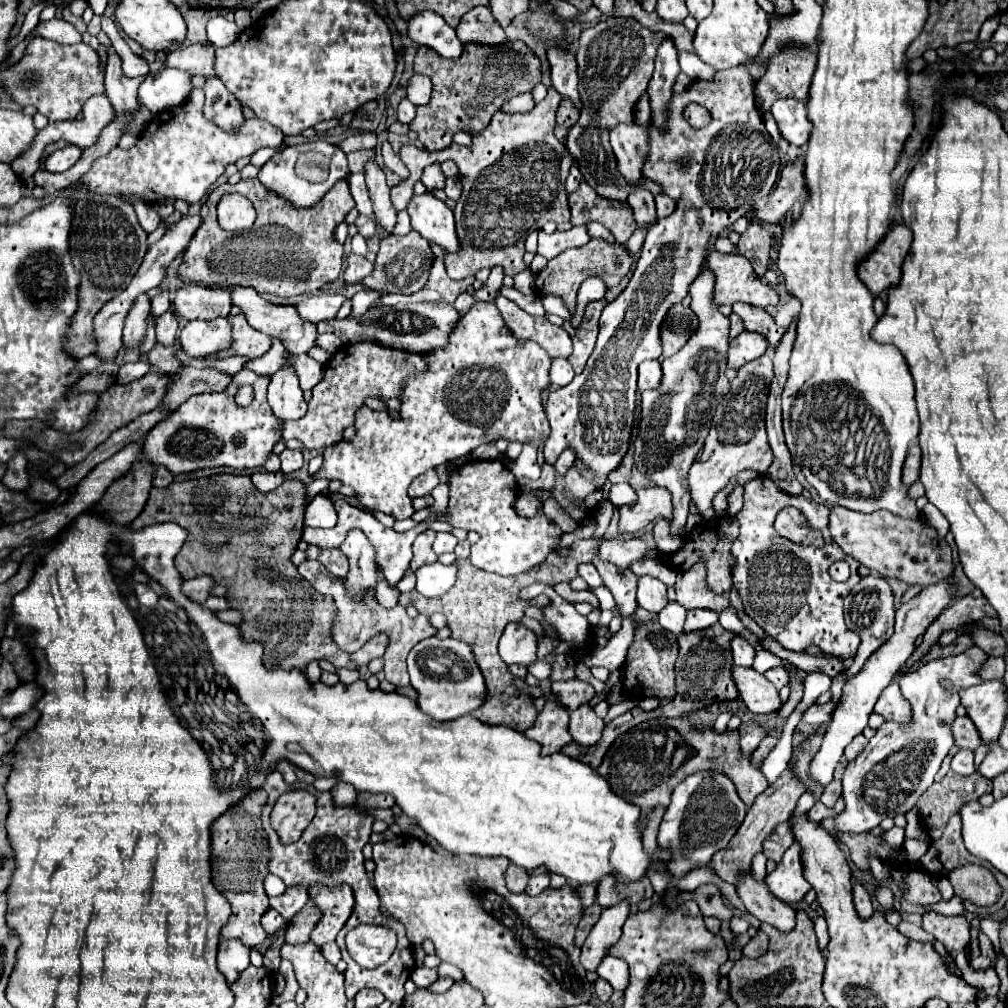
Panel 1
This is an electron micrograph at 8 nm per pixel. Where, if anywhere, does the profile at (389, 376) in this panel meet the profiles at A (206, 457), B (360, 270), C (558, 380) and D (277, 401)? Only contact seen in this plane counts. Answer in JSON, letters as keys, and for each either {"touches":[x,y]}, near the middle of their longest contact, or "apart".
{"A":{"touches":[281,429]},"B":"apart","C":"apart","D":{"touches":[301,417]}}

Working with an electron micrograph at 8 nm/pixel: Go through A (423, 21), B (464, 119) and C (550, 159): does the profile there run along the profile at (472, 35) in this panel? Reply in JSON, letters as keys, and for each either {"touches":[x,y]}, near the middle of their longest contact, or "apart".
{"A":{"touches":[458,37]},"B":{"touches":[485,43]},"C":"apart"}

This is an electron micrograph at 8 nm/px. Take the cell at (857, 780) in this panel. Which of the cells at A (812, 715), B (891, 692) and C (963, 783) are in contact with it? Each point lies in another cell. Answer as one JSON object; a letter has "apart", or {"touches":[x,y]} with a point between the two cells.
{"A":"apart","B":{"touches":[906,701]},"C":{"touches":[924,792]}}

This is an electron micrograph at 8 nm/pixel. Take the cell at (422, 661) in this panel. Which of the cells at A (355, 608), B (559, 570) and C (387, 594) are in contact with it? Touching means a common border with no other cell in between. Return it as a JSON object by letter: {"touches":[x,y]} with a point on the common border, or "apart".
{"A":{"touches":[408,654]},"B":{"touches":[478,667]},"C":"apart"}

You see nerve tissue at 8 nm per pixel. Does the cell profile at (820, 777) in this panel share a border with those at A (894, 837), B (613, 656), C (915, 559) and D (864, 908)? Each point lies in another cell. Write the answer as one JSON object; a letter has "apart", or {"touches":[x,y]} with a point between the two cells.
{"A":"apart","B":"apart","C":{"touches":[936,583]},"D":"apart"}

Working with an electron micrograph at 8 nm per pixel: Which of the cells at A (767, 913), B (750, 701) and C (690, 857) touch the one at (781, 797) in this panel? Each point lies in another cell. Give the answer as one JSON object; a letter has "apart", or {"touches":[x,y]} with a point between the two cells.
{"A":{"touches":[739,872]},"B":"apart","C":{"touches":[732,837]}}

